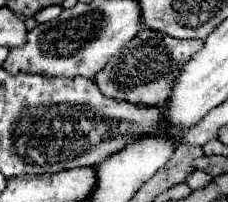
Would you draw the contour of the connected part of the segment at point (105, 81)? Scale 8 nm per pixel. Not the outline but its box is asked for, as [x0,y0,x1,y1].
[95,29,201,105]

